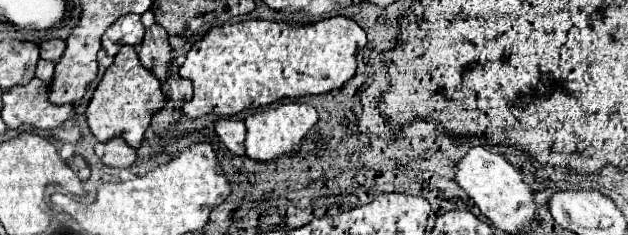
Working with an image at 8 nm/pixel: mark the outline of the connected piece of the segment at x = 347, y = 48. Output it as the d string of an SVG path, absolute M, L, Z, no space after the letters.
M334 16L316 24L278 24L268 20L246 20L236 26L212 28L202 40L198 40L186 56L184 66L178 70L182 78L188 78L194 86L194 98L184 104L182 112L190 118L206 114L234 116L248 108L268 106L284 98L328 94L342 88L356 74L356 56L366 46L366 32L350 18Z

